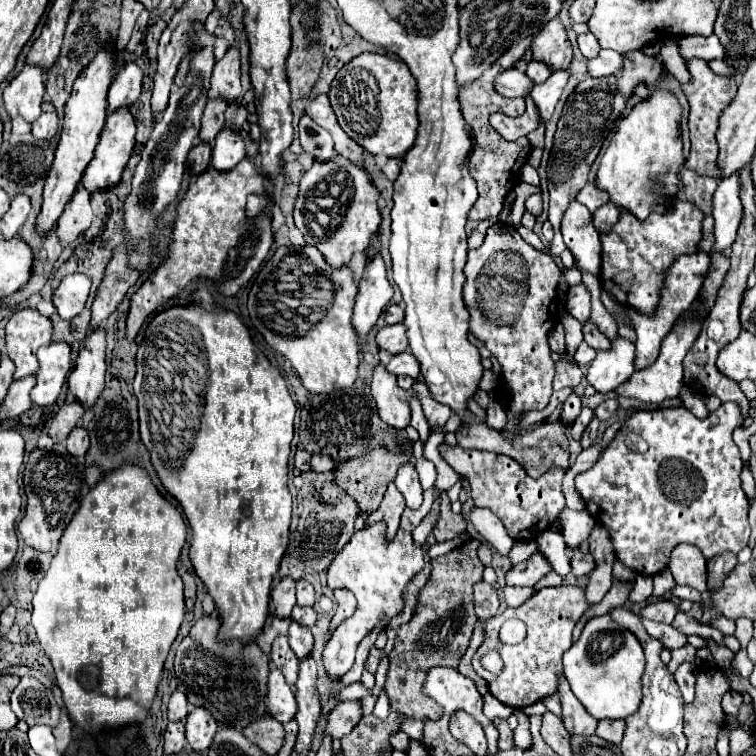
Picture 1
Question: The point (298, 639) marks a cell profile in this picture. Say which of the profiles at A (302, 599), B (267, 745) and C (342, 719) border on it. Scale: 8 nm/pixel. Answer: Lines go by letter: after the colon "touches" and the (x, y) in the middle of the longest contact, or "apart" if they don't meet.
A: apart
B: apart
C: apart

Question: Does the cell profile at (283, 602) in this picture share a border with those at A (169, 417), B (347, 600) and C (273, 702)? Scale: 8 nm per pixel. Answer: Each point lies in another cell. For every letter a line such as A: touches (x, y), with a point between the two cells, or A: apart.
A: touches (270, 595)
B: apart
C: apart

